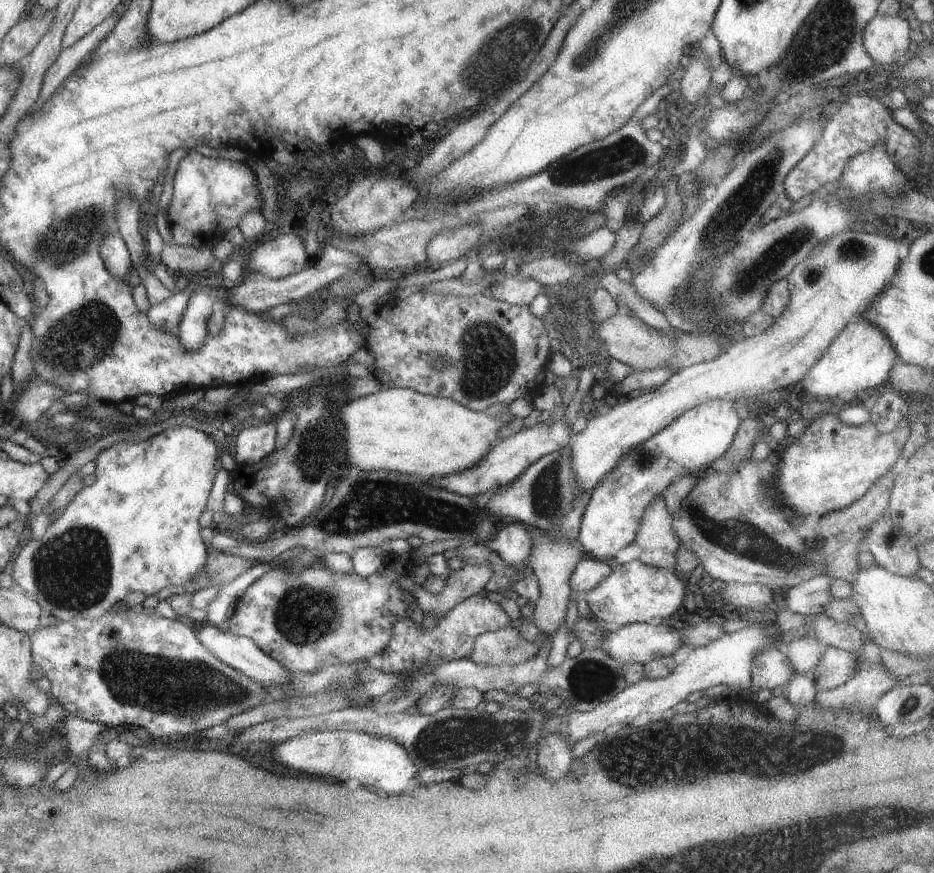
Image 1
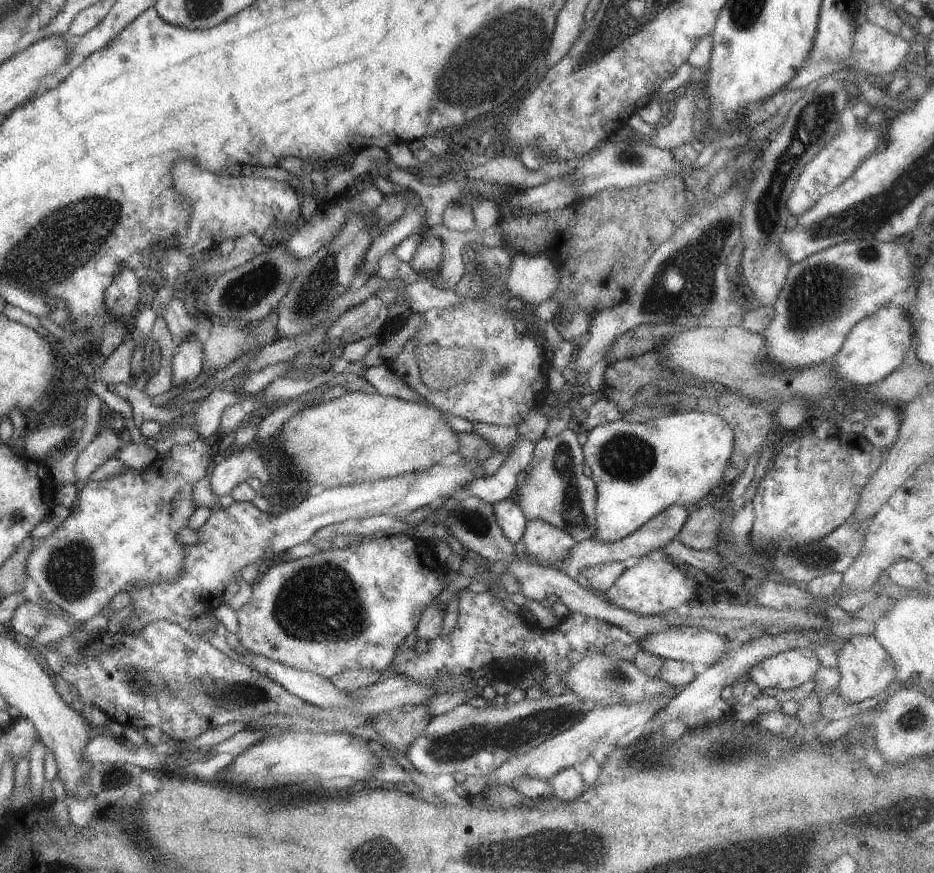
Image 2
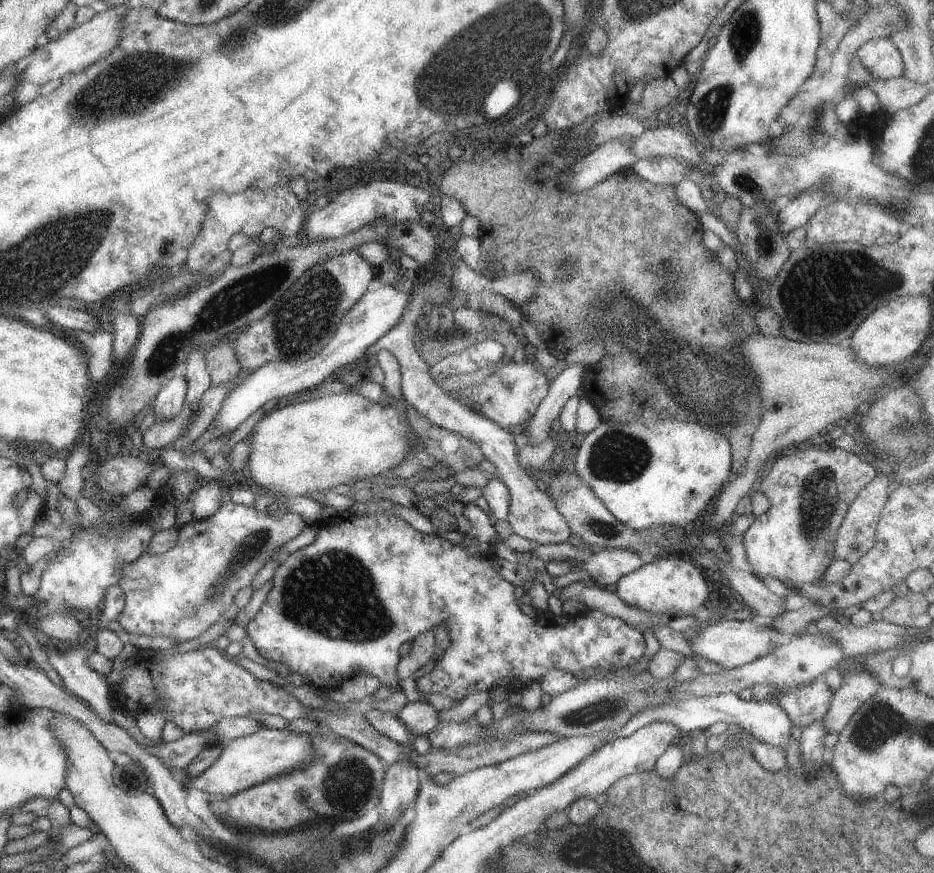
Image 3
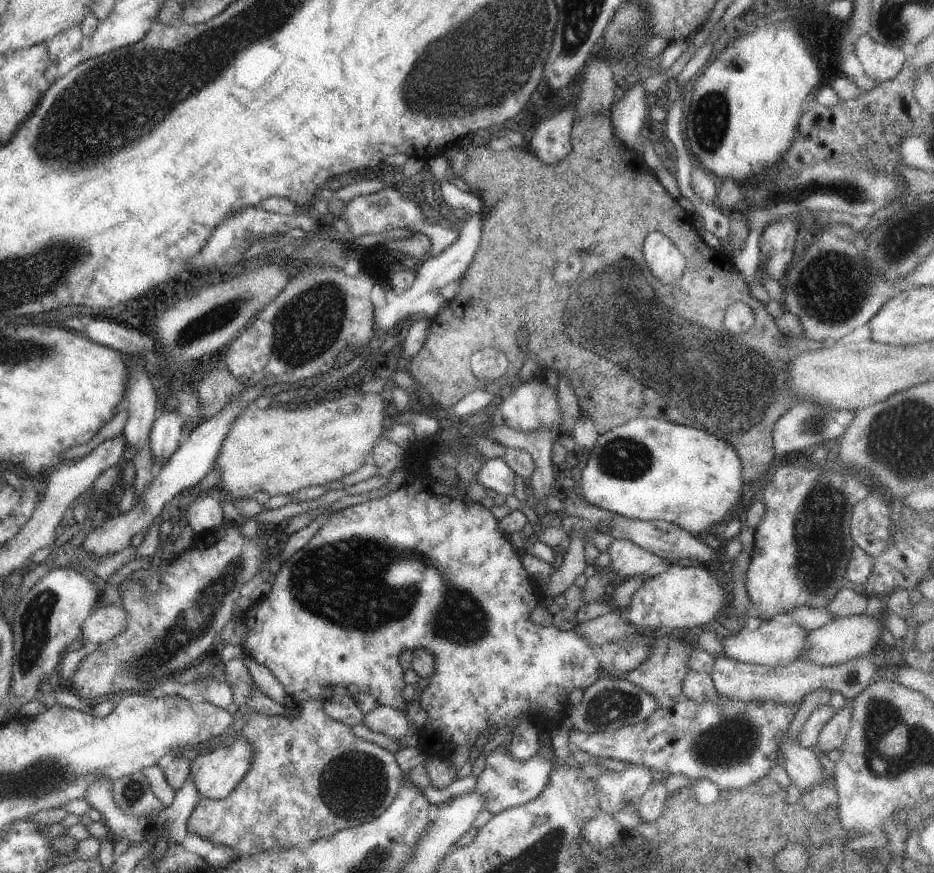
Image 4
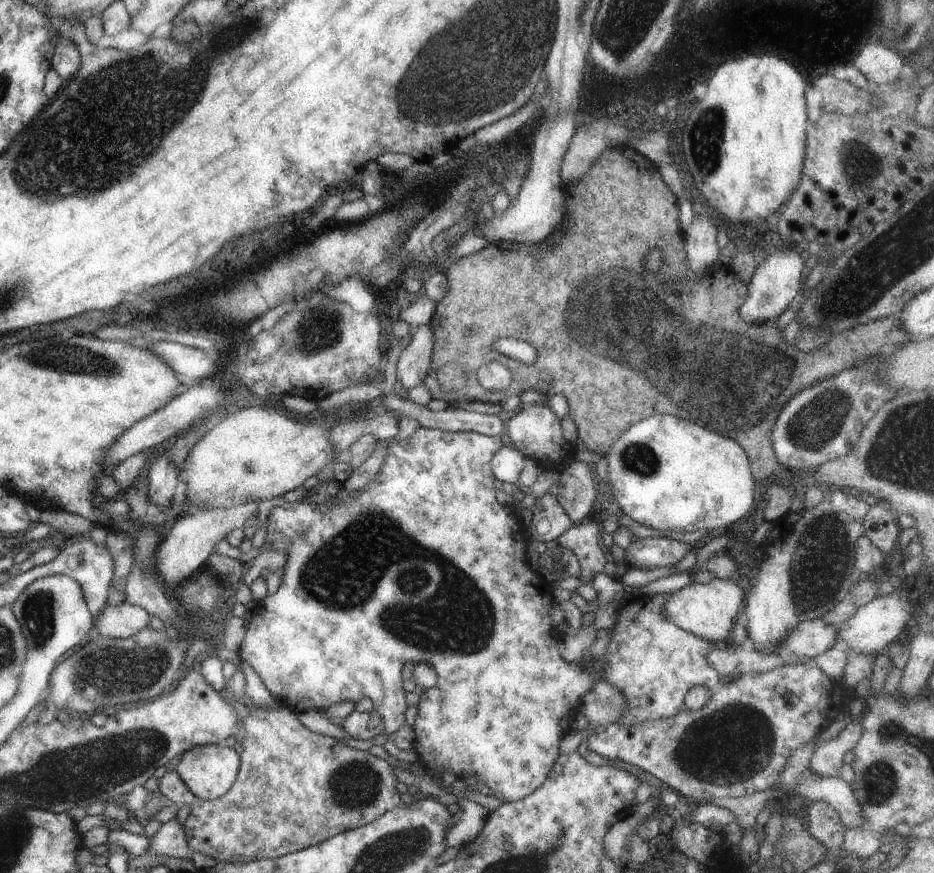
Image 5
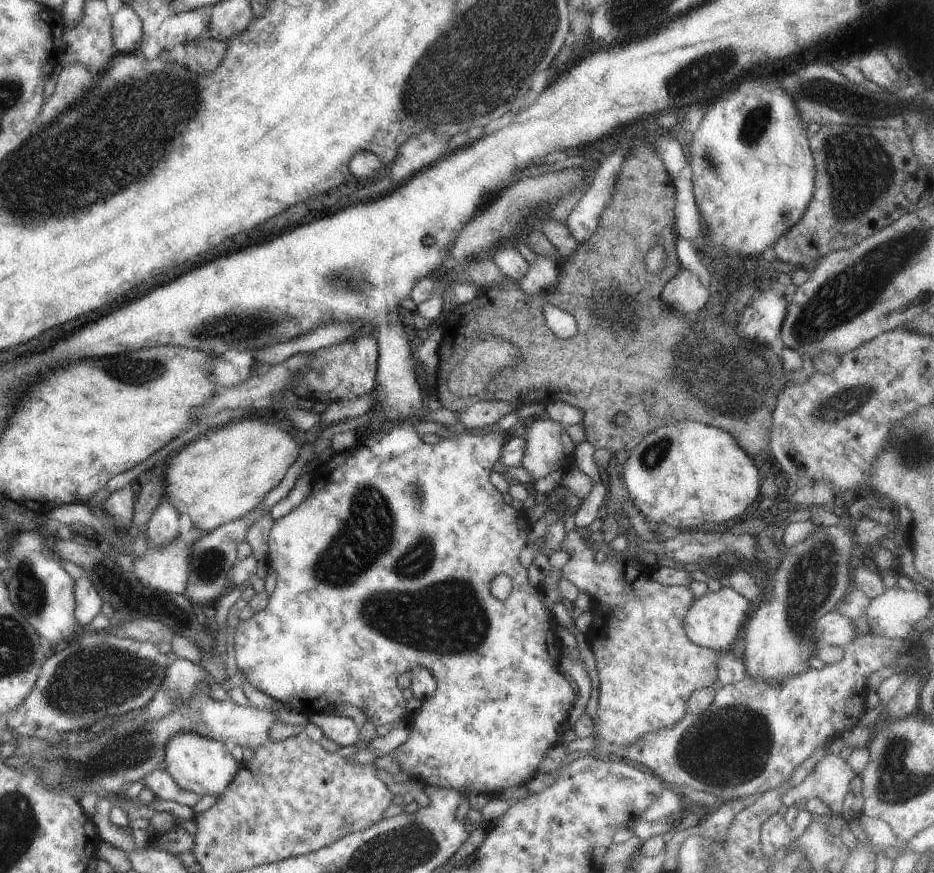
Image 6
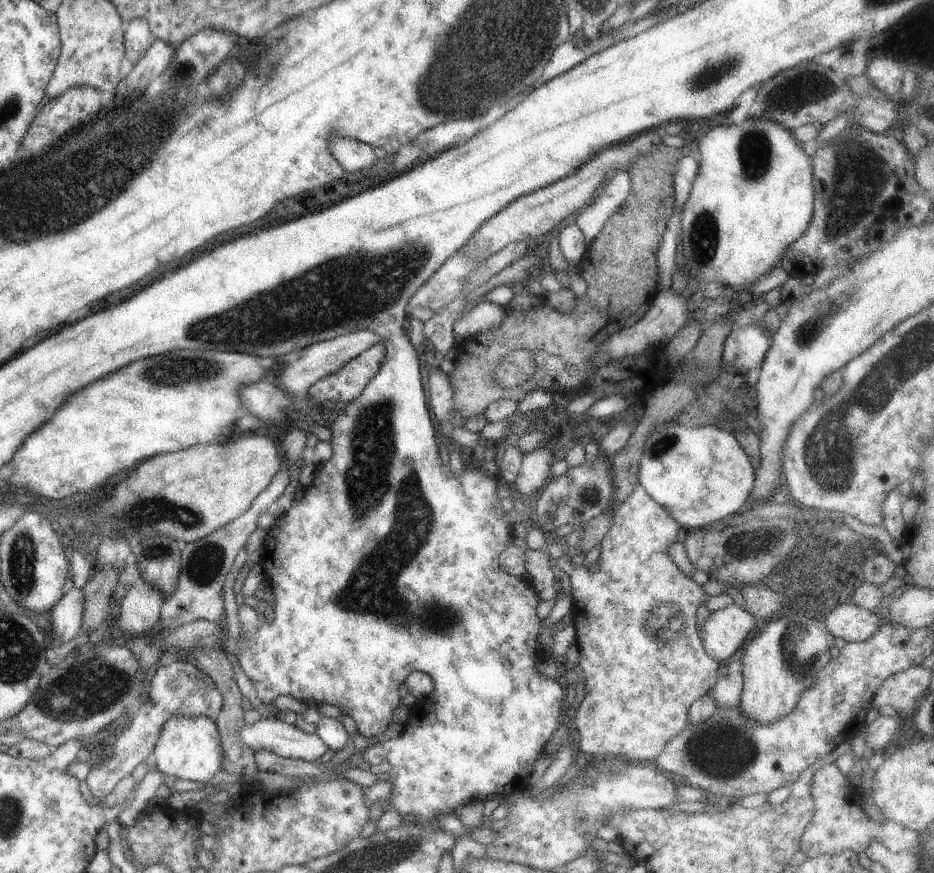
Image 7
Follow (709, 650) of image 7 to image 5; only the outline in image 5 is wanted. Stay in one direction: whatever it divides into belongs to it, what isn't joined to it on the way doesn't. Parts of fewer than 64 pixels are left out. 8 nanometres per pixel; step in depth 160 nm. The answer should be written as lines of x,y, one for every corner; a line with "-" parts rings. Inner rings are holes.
714,578
705,584
695,584
691,579
689,584
691,584
689,588
684,586
671,592
660,613
664,619
685,632
708,642
721,642
741,616
745,596
743,591
734,582
725,579

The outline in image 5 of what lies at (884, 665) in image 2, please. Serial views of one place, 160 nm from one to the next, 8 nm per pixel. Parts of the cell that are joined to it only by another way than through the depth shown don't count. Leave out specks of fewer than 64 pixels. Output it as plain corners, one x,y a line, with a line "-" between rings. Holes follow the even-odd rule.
859,720
847,723
837,736
822,742
810,756
808,770
813,775
822,777
839,777
839,769
843,765
841,758
855,746
862,733

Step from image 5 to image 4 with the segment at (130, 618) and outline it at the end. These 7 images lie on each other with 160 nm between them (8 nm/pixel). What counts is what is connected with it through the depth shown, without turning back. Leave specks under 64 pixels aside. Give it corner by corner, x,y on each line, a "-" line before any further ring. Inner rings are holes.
99,604
87,615
80,628
80,642
104,643
117,636
126,625
126,612
120,604

